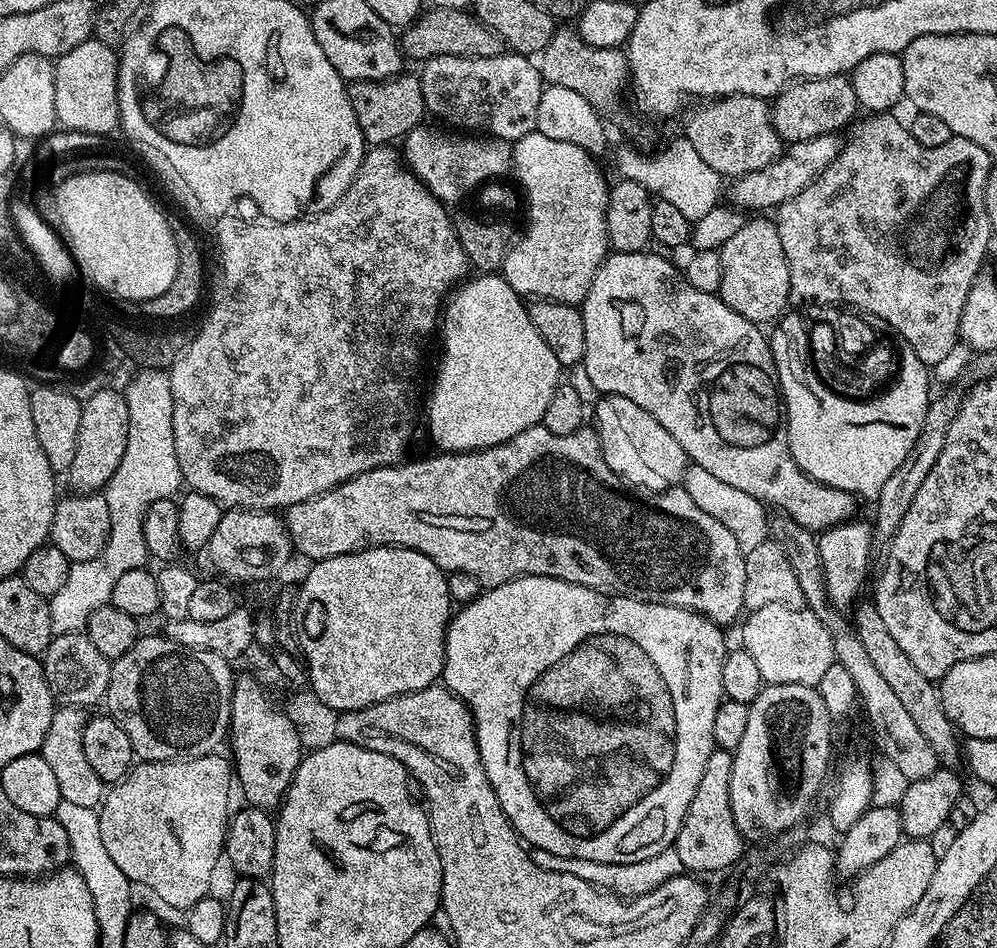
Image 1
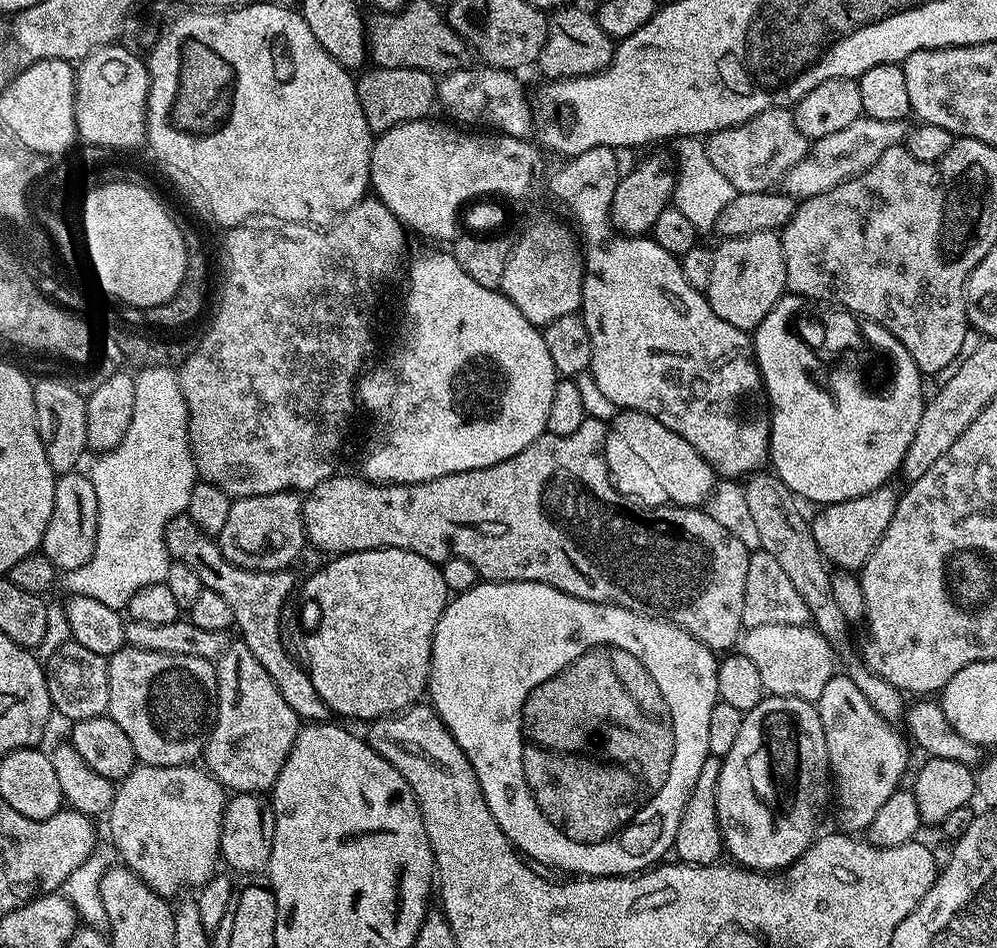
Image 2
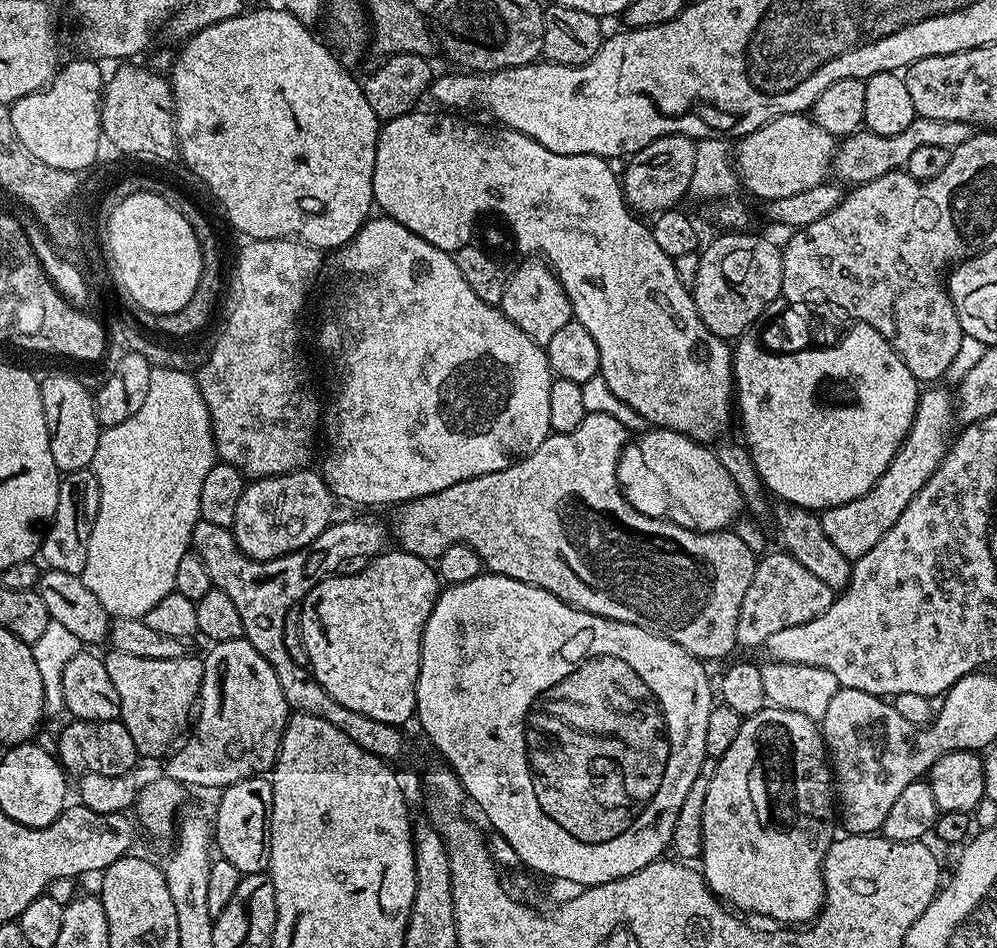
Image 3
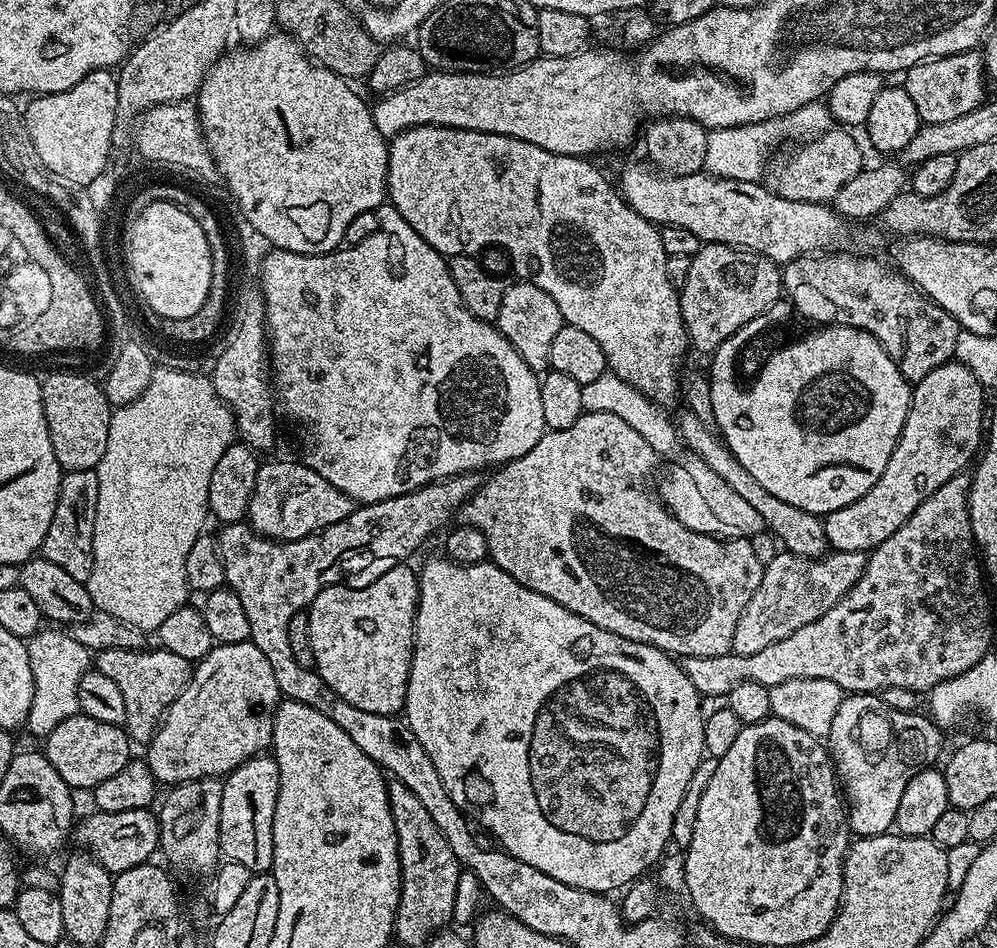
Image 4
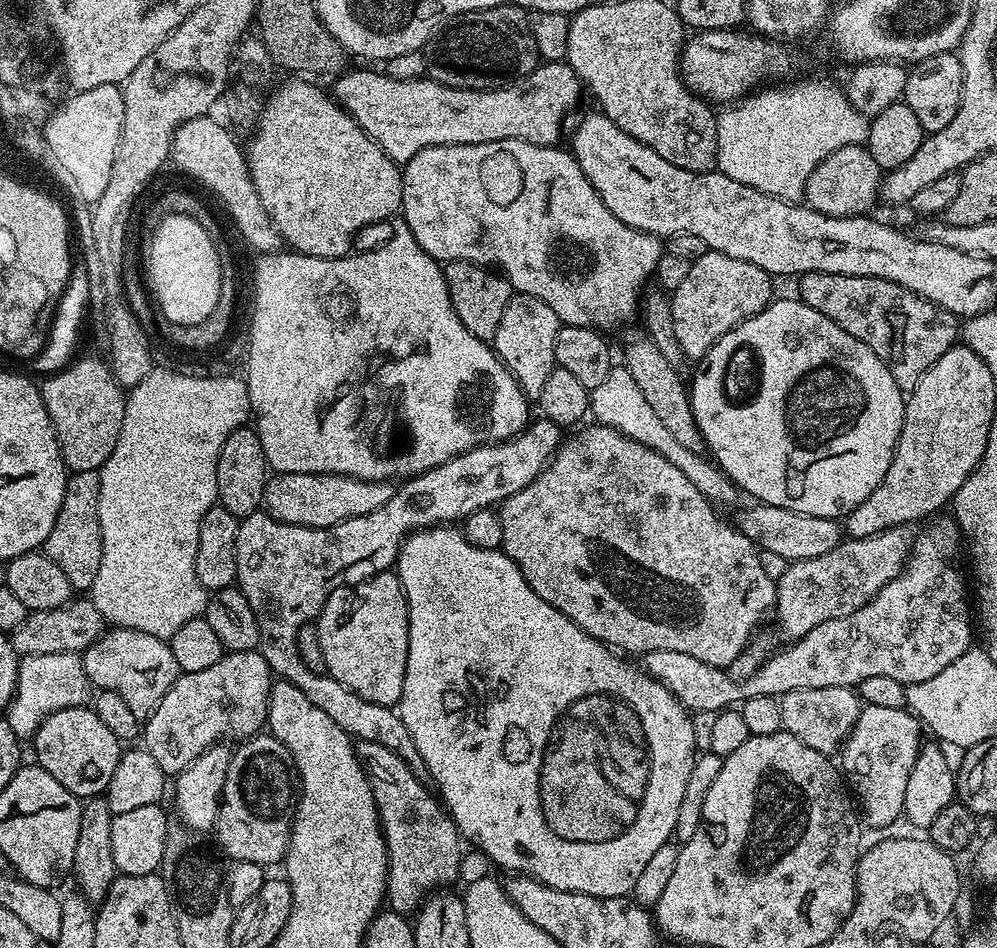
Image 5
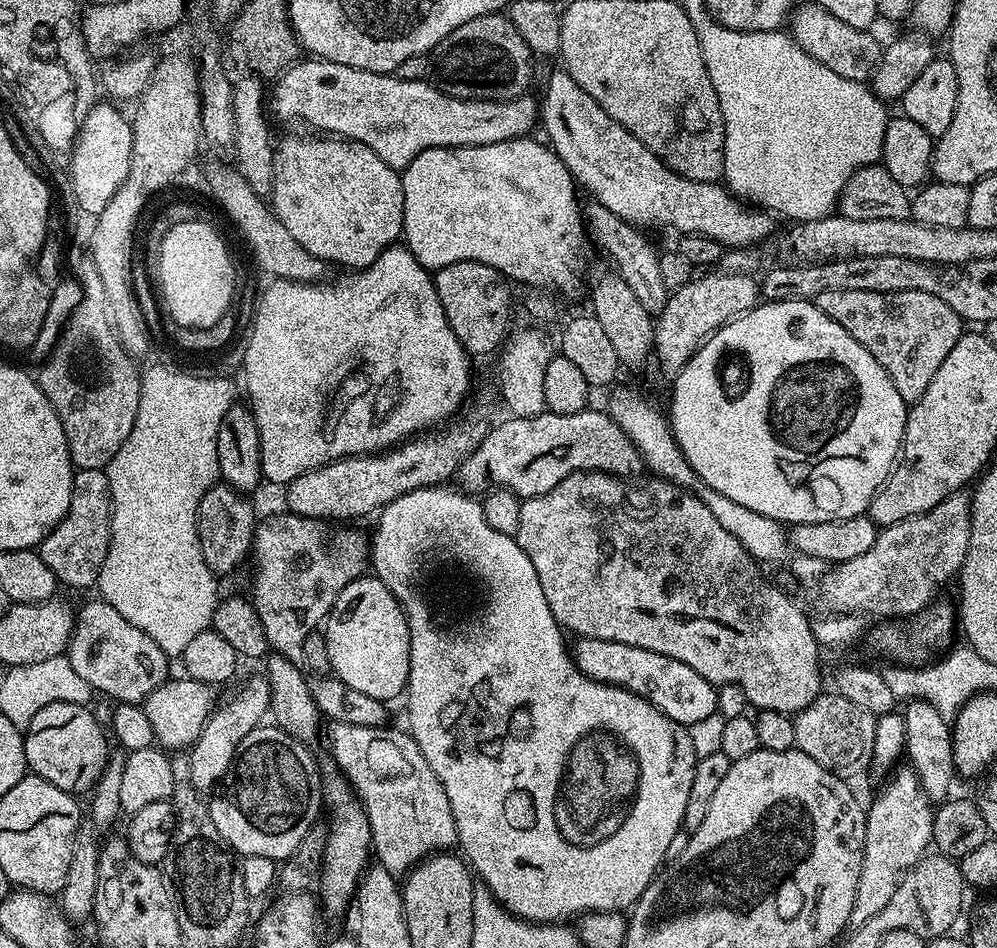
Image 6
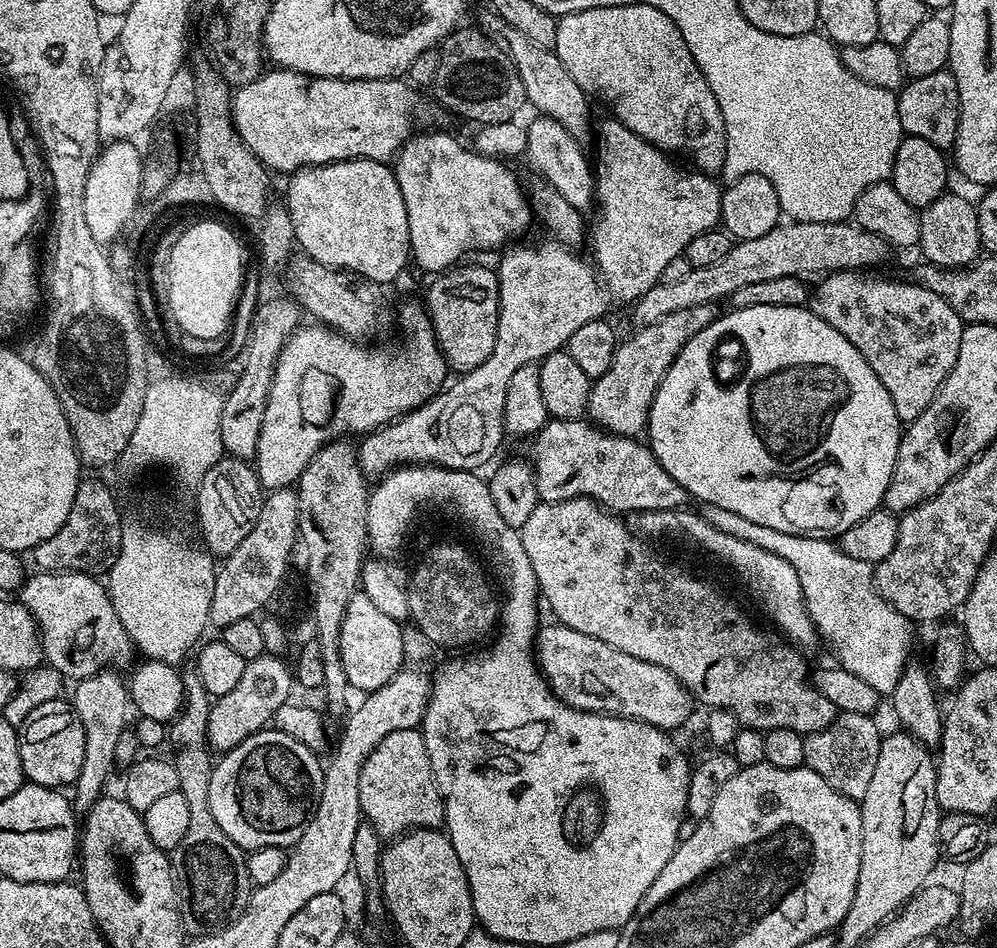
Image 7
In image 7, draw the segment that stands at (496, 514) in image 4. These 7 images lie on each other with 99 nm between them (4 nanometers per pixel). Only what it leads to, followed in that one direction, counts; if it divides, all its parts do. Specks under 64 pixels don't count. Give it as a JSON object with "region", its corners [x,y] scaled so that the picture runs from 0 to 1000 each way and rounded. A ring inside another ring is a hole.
{"region":[[[578,523],[574,527],[565,527],[559,532],[539,531],[536,542],[528,546],[528,551],[522,558],[524,576],[528,576],[528,589],[532,589],[532,597],[536,597],[536,610],[541,628],[550,636],[550,641],[555,646],[557,653],[563,658],[567,658],[572,665],[580,665],[580,669],[592,669],[592,673],[600,673],[608,677],[608,681],[616,681],[624,686],[624,690],[636,690],[636,694],[644,694],[644,698],[656,698],[656,703],[670,705],[672,711],[676,711],[683,719],[689,724],[691,730],[699,739],[707,743],[707,748],[731,747],[747,768],[761,768],[763,772],[771,772],[777,768],[787,768],[813,774],[823,772],[832,762],[837,762],[841,754],[837,741],[823,732],[821,725],[817,720],[810,722],[810,705],[806,701],[806,696],[801,692],[793,678],[785,674],[777,675],[774,671],[769,671],[762,662],[757,662],[720,621],[714,616],[709,616],[706,612],[701,612],[698,608],[693,608],[690,603],[685,603],[678,595],[669,595],[666,591],[661,591],[654,582],[646,579],[645,569],[637,570],[634,561],[625,553],[621,543],[615,542],[608,536],[603,536],[601,532],[592,523]]]}

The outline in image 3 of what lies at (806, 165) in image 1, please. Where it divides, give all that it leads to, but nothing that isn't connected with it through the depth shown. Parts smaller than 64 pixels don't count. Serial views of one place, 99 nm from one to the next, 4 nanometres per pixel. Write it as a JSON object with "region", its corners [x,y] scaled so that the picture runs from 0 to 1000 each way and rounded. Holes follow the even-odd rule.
{"region":[[[920,122],[919,128],[913,133],[909,133],[909,137],[905,137],[905,141],[896,143],[886,143],[864,137],[855,140],[854,143],[846,145],[842,149],[839,164],[835,166],[832,181],[840,191],[846,192],[848,195],[868,194],[877,188],[885,188],[885,184],[893,184],[906,178],[911,172],[913,162],[917,162],[917,158],[921,158],[921,154],[945,154],[957,157],[965,154],[965,150],[972,148],[975,142],[977,142],[976,132],[969,129],[949,129],[928,122]]]}

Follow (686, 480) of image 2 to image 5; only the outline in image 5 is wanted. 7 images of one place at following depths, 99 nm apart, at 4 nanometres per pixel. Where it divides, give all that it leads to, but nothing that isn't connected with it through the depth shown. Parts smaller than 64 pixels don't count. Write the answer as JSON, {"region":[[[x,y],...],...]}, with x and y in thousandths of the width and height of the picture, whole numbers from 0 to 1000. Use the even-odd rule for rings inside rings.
{"region":[[[761,530],[753,534],[754,540],[746,540],[739,549],[736,549],[737,556],[745,565],[752,568],[755,574],[772,580],[772,584],[782,585],[788,592],[824,589],[824,584],[832,584],[832,580],[837,580],[845,569],[843,549],[805,544],[796,538]]]}

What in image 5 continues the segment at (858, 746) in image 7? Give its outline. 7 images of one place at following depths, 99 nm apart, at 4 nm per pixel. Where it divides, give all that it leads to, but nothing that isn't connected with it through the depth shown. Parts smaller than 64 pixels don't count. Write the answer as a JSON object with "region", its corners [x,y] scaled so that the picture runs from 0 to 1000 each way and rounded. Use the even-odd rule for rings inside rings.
{"region":[[[855,726],[792,728],[781,735],[781,741],[786,763],[785,771],[796,774],[796,778],[808,783],[812,791],[820,791],[827,795],[838,794],[850,781],[865,746],[862,733]]]}

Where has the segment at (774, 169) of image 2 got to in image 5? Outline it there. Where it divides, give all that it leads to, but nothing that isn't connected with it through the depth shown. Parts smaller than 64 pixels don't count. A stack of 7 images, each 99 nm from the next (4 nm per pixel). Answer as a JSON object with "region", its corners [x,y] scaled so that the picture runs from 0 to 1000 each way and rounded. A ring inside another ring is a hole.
{"region":[[[854,152],[837,158],[812,184],[806,197],[809,218],[829,228],[866,228],[881,215],[885,179],[867,152]]]}

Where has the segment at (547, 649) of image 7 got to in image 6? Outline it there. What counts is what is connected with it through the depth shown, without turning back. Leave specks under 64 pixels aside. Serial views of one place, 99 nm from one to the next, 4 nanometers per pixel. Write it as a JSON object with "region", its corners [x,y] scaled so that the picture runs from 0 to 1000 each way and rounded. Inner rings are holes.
{"region":[[[582,673],[577,678],[576,695],[585,713],[605,722],[615,722],[617,726],[627,726],[630,730],[639,730],[676,762],[691,766],[720,751],[719,723],[708,719],[708,715],[704,715],[700,707],[692,707],[688,698],[668,694],[668,690],[656,690],[656,686],[628,681],[624,677]]]}

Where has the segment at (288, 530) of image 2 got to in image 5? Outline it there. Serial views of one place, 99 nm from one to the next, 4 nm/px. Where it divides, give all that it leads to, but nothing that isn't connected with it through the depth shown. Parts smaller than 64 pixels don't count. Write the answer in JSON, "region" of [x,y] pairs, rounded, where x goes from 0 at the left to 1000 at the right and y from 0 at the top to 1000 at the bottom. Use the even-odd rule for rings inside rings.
{"region":[[[279,498],[270,505],[264,535],[270,544],[295,555],[330,557],[344,549],[363,546],[391,530],[394,512],[388,506],[360,506],[354,502]]]}

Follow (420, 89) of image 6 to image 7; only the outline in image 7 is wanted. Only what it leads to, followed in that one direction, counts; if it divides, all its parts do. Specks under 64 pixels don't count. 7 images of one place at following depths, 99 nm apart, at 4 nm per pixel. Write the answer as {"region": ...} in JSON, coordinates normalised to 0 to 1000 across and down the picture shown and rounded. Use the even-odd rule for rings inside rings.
{"region":[[[292,74],[266,75],[258,84],[242,89],[233,101],[233,131],[266,178],[292,184],[315,173],[340,169],[380,169],[389,171],[412,148],[425,127],[425,105],[420,96],[401,82],[391,84],[344,84],[308,80]]]}

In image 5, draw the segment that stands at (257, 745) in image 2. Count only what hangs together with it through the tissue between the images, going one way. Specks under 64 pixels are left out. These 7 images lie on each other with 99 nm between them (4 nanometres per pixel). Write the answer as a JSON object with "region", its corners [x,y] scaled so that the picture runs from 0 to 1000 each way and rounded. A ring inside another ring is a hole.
{"region":[[[260,686],[256,688],[229,688],[222,696],[215,698],[215,703],[210,703],[207,707],[195,707],[194,709],[186,709],[178,715],[175,724],[171,724],[171,728],[166,728],[166,732],[162,736],[162,741],[158,741],[158,745],[154,748],[151,755],[147,756],[142,764],[142,788],[148,792],[150,800],[154,800],[154,804],[158,804],[158,808],[162,808],[165,816],[176,816],[187,812],[187,808],[191,808],[191,804],[195,804],[195,800],[199,800],[199,795],[203,795],[206,789],[210,789],[212,785],[222,783],[244,783],[251,776],[258,775],[269,763],[269,737],[271,736],[271,728],[275,720],[275,714],[271,703],[267,698],[267,694]]]}

